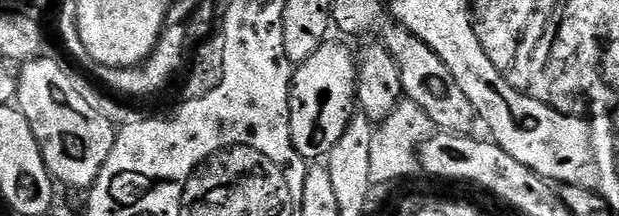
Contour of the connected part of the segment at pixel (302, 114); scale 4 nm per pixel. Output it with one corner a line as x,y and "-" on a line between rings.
334,39
327,40
314,55
295,68
294,84
290,86
290,134
302,158
322,159
336,147
355,112
357,84
355,54
350,54
348,46
337,45

